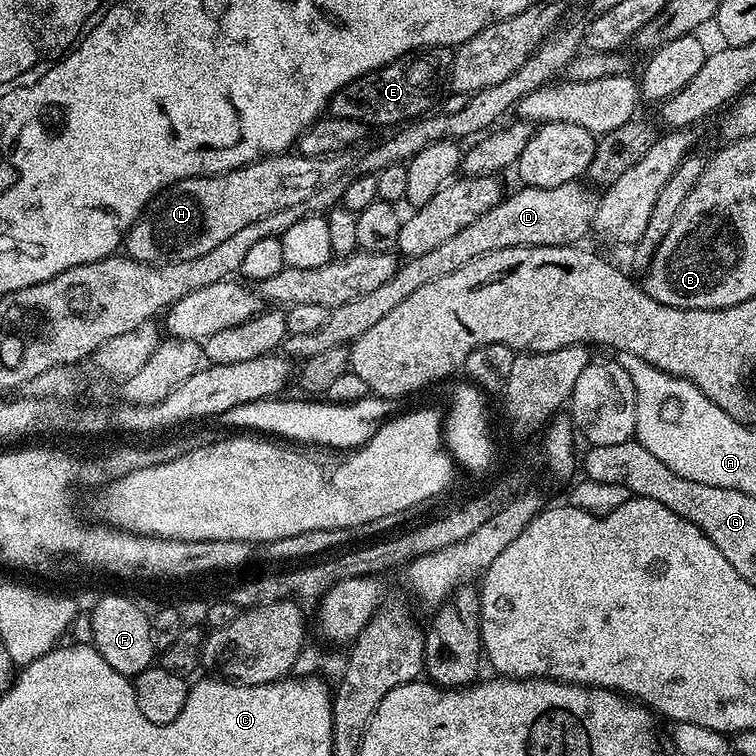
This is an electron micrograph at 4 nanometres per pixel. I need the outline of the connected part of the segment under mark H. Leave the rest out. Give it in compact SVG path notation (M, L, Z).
M292 154L266 156L229 172L219 172L217 176L191 176L185 180L177 180L157 194L152 203L133 222L132 229L126 237L127 255L144 264L202 258L202 254L210 254L214 246L226 242L226 238L230 238L232 234L238 234L242 226L250 226L250 222L258 222L258 218L266 218L266 214L286 210L286 206L304 204L319 188L333 183L339 177L336 175L344 168L345 157L340 154L333 154L327 158L288 155Z

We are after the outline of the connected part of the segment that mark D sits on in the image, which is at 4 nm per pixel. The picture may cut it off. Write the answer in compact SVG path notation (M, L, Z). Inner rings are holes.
M582 183L551 186L550 189L520 186L513 196L505 195L500 203L486 210L486 214L462 226L462 230L458 230L454 238L446 238L442 246L434 246L434 250L426 254L405 259L391 276L390 282L382 282L382 286L370 290L370 294L362 294L362 298L354 298L331 309L326 326L322 326L322 330L314 330L314 334L289 336L282 345L283 351L292 358L307 358L314 354L322 354L331 348L351 345L359 336L366 334L370 326L376 325L381 318L386 318L386 314L390 314L390 310L394 310L398 302L414 294L414 290L426 286L426 282L437 280L446 274L454 274L454 270L487 252L531 244L558 246L583 241L580 239L587 234L588 228L590 232L593 227L598 196Z

